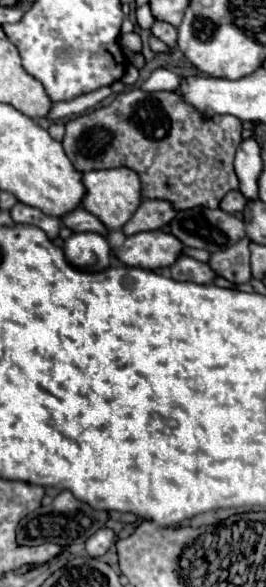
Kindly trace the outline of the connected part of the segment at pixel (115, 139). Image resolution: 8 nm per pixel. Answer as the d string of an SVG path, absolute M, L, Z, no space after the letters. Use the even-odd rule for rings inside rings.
M131 89L127 93L119 93L111 105L107 107L101 107L101 109L95 109L91 113L85 113L85 115L79 115L75 119L71 119L67 125L65 125L65 137L63 137L63 149L67 153L67 157L71 159L73 167L79 171L79 173L85 173L85 171L91 171L91 169L115 169L115 167L127 167L127 169L133 169L139 179L141 179L141 195L145 199L163 199L163 201L169 201L173 205L173 209L177 211L183 211L183 209L191 209L195 205L203 205L203 207L209 207L209 209L217 209L221 199L237 187L237 175L233 171L233 157L235 157L235 149L239 147L239 141L241 139L241 121L233 115L215 115L213 119L203 119L199 117L199 113L195 113L195 109L191 109L191 105L183 105L183 101L179 101L179 97L175 97L175 93L171 91L153 91L153 93L147 93L147 91L139 91L139 89Z

